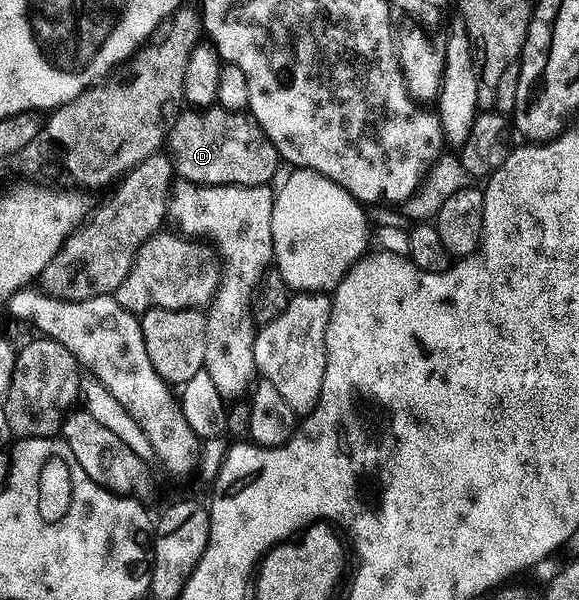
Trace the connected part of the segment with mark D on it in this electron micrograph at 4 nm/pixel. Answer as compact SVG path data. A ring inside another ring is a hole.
M219 106L181 111L167 134L166 152L179 179L204 186L267 185L280 167L275 146L253 117Z

